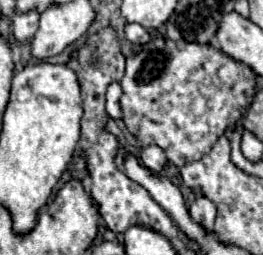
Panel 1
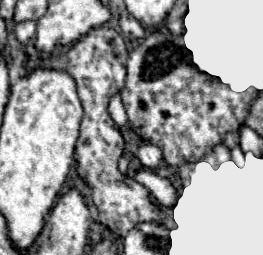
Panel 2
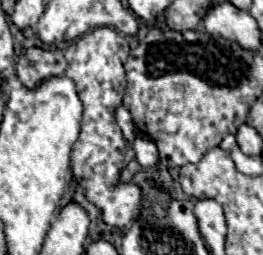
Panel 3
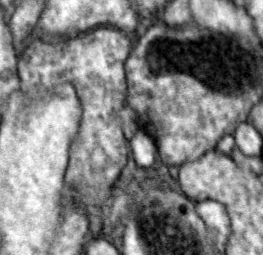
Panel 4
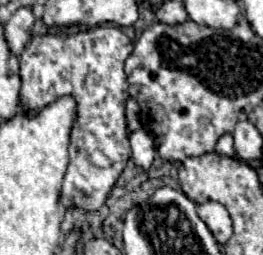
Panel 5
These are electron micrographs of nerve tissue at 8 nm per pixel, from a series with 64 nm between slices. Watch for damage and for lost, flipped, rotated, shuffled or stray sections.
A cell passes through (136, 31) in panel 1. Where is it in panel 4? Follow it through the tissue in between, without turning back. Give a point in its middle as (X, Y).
(80, 2)

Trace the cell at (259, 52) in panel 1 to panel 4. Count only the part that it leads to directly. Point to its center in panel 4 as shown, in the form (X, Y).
(219, 15)

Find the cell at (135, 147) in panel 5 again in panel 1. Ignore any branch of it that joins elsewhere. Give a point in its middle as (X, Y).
(154, 158)

